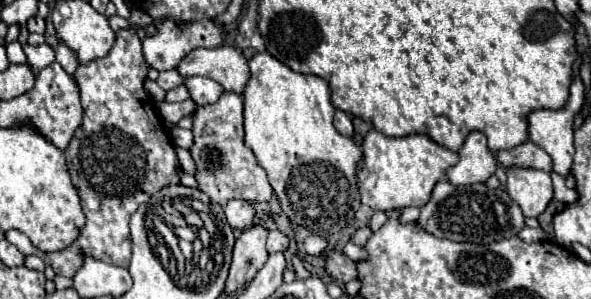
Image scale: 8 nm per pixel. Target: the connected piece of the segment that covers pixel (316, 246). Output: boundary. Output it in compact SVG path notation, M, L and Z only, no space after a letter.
M308 236L304 240L306 254L310 254L310 256L322 256L326 252L326 246L328 246L328 238L324 238L324 236Z

